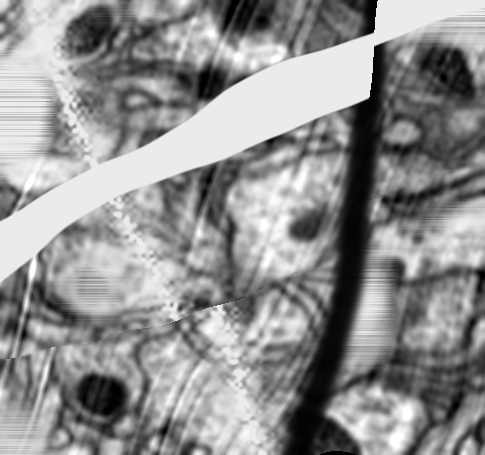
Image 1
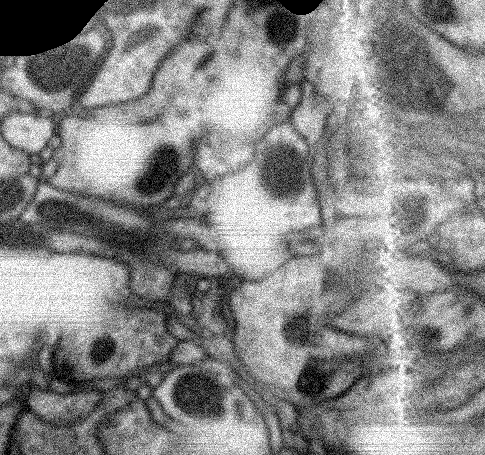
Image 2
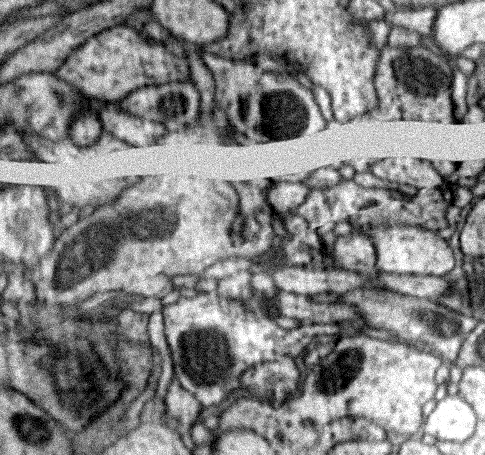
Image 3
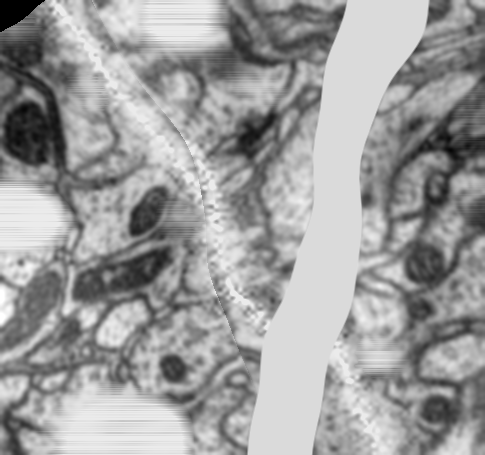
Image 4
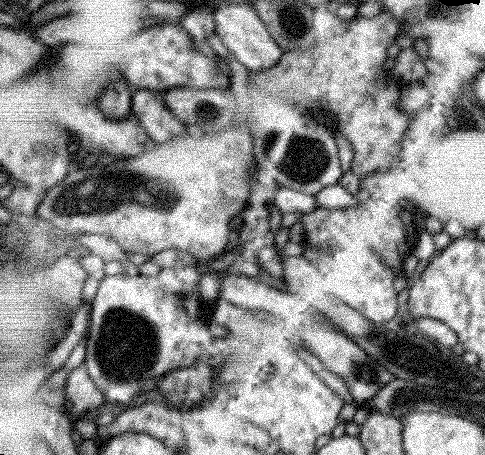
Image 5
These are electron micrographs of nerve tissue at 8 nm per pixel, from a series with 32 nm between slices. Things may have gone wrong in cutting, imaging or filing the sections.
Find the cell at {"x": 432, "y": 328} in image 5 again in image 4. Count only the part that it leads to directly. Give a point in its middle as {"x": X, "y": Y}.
{"x": 56, "y": 380}

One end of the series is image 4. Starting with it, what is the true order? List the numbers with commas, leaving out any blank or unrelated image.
4, 1, 2, 3, 5

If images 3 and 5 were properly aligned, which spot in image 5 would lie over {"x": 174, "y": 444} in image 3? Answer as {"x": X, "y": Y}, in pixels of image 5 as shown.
{"x": 59, "y": 431}

